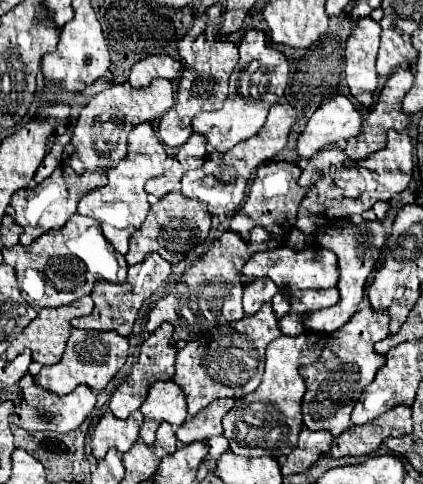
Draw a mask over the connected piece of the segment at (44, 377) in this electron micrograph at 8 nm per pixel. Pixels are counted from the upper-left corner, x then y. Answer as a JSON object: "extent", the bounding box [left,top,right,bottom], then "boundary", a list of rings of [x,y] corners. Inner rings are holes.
{"extent":[34,328,128,396],"boundary":[[[74,328],[66,342],[62,360],[54,366],[44,366],[42,372],[34,378],[34,382],[58,396],[66,396],[80,384],[86,384],[94,392],[100,392],[114,378],[114,374],[124,366],[126,356],[128,356],[128,338],[116,332],[96,332],[96,330]]]}

